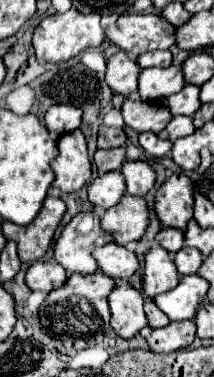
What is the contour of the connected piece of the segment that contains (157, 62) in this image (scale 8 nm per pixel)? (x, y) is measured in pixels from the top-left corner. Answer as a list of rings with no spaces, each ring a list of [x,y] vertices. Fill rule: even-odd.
[[[152,51],[152,53],[144,53],[138,57],[138,65],[142,69],[146,69],[146,67],[168,67],[170,63],[172,63],[170,51]]]

